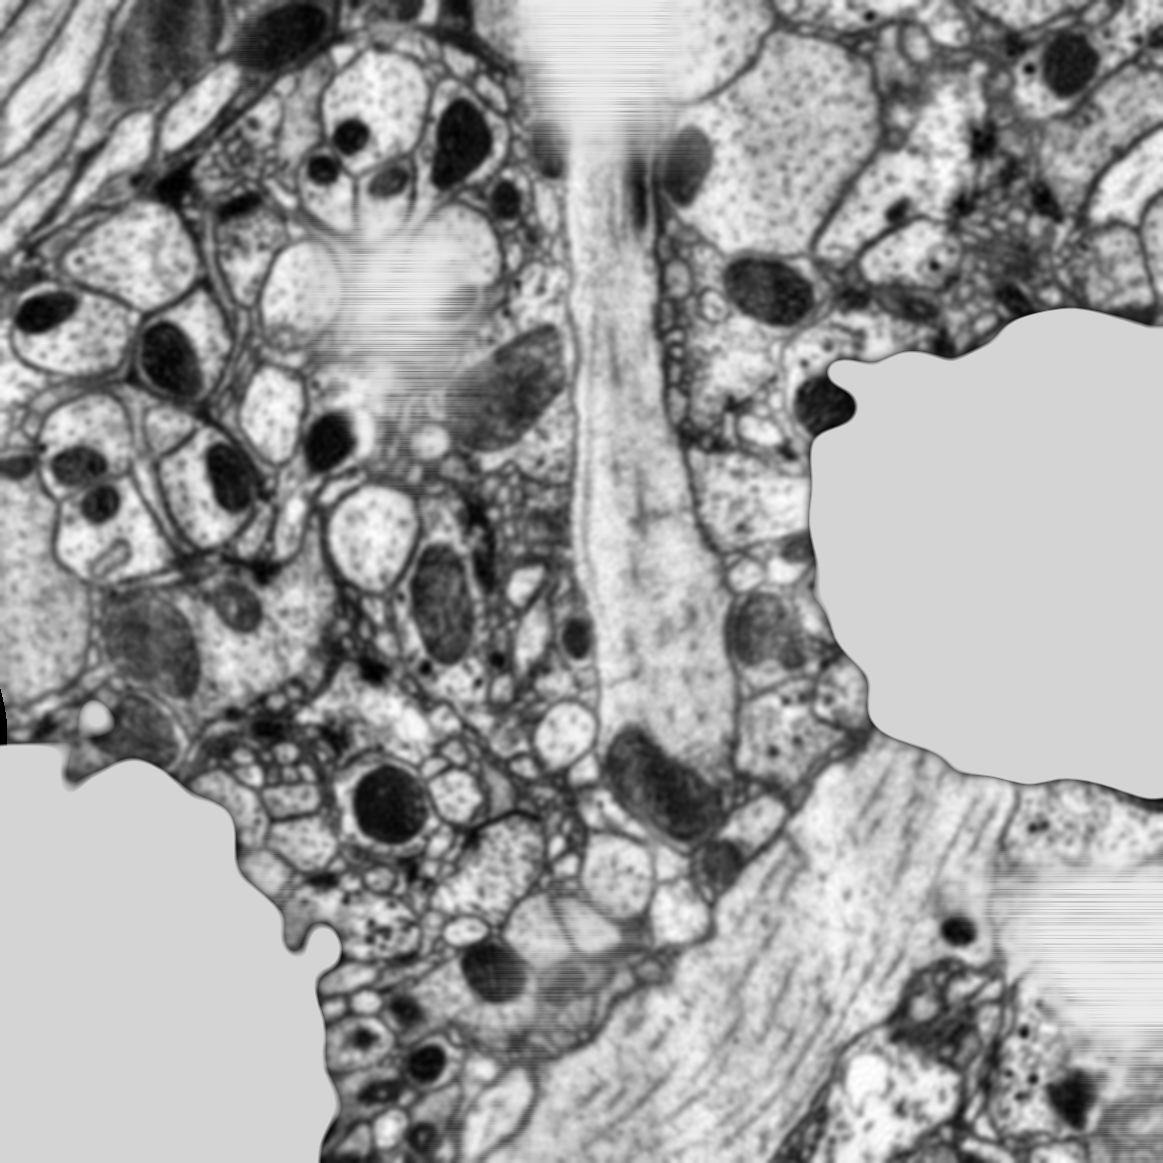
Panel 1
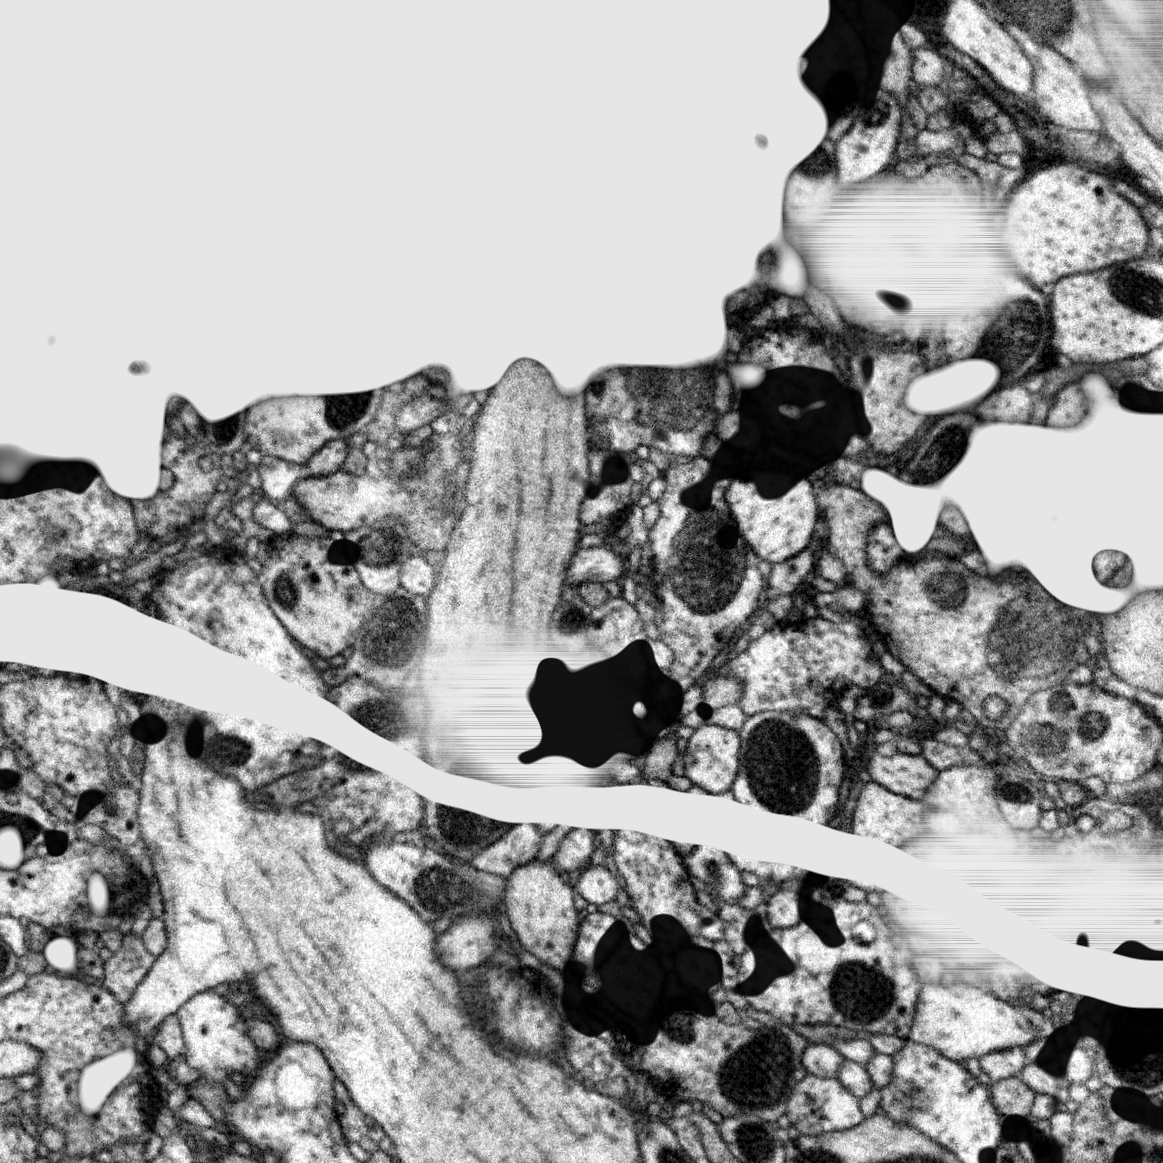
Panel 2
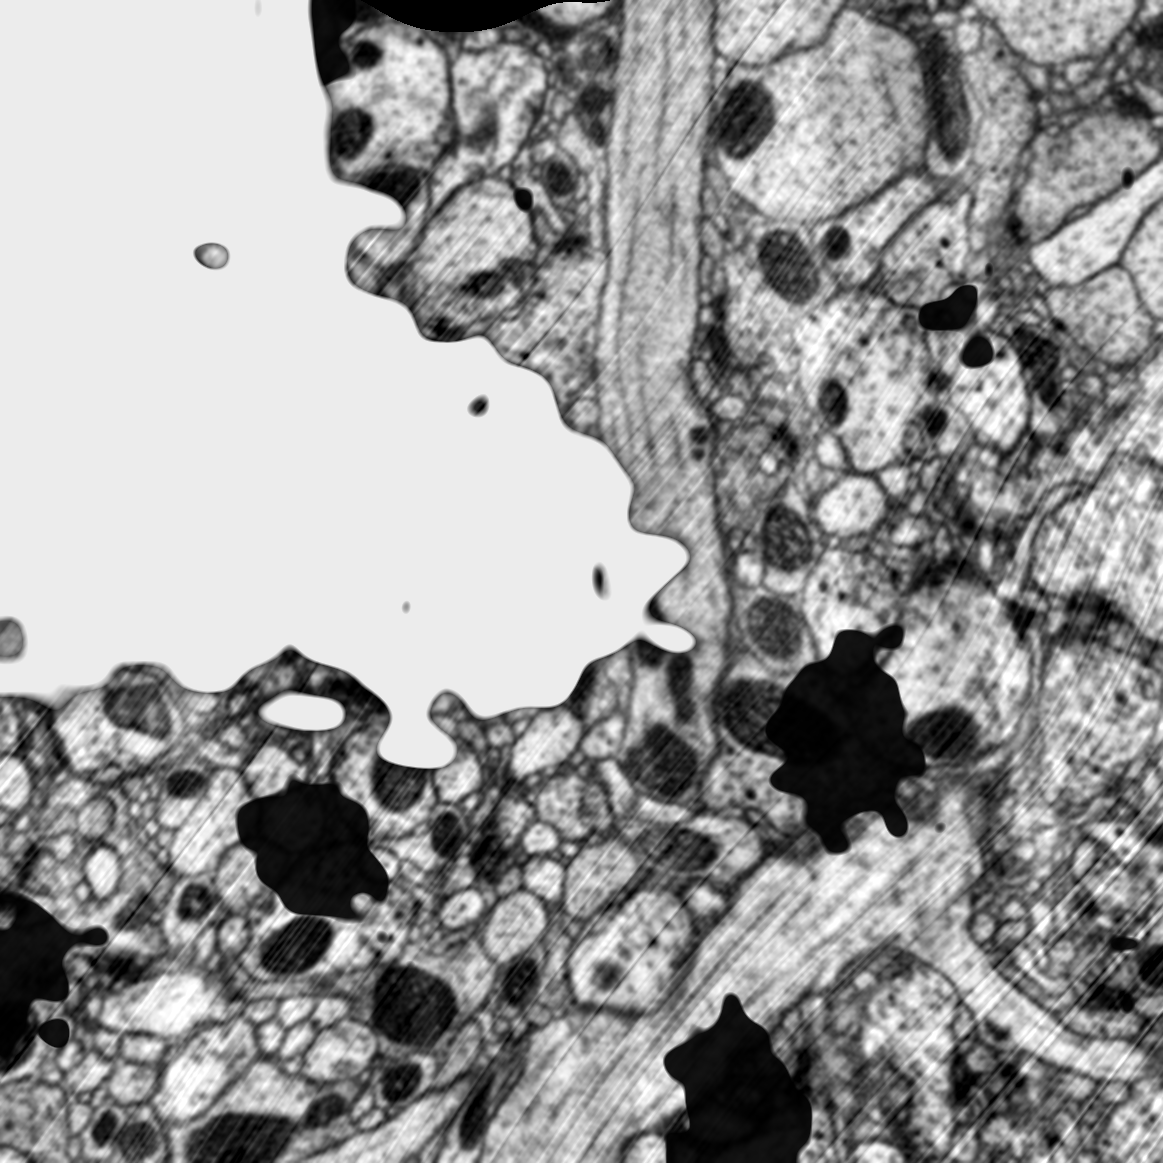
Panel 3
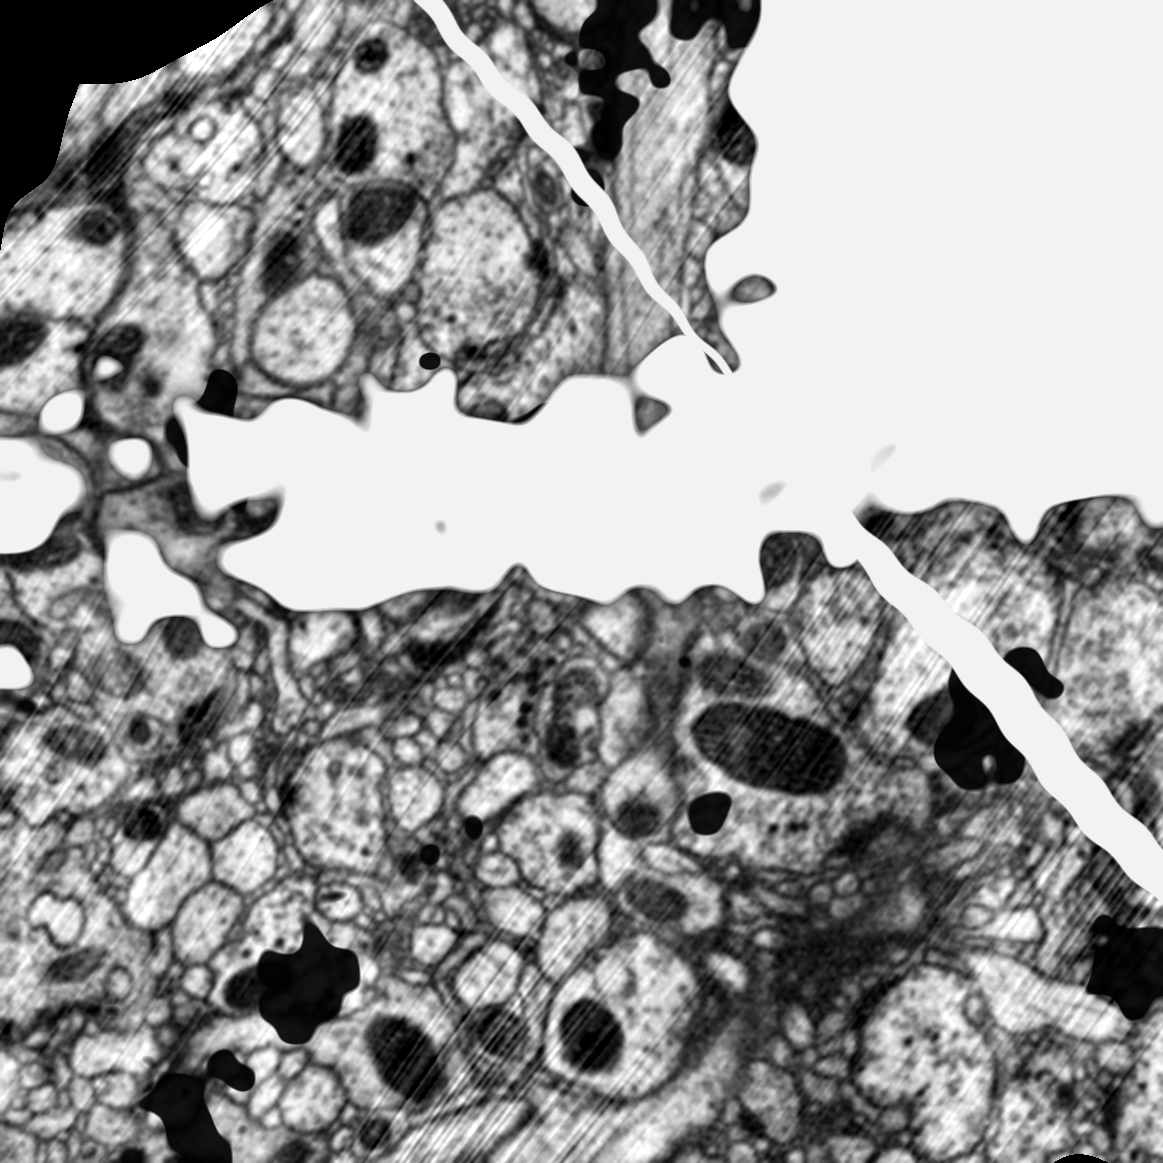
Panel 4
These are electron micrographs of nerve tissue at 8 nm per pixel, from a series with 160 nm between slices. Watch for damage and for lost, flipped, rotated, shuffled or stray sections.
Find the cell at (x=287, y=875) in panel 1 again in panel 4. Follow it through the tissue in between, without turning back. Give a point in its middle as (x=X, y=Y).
(x=206, y=918)

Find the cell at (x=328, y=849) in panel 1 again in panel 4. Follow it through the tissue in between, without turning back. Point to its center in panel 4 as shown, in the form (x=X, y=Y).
(x=249, y=857)

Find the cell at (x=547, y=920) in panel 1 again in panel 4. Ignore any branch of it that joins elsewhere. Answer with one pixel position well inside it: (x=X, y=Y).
(x=488, y=979)

